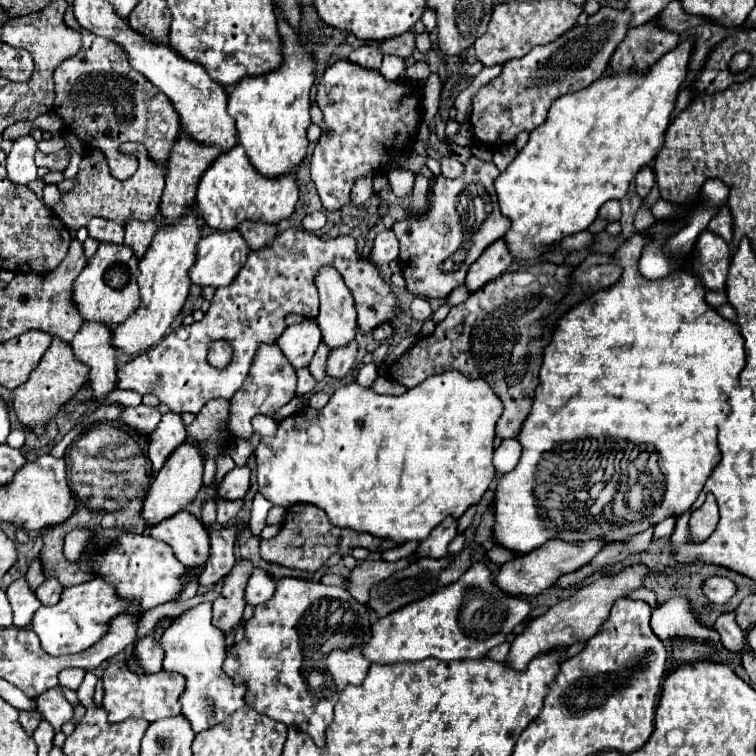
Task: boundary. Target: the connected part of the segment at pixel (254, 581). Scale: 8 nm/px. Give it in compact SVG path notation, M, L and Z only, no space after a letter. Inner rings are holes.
M255 568L255 572L249 578L249 584L245 588L245 600L251 606L263 604L273 596L275 590L275 578L263 570L263 568Z

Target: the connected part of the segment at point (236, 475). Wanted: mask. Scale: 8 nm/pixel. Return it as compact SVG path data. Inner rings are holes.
M235 466L231 472L227 472L217 486L217 496L225 500L237 500L243 498L249 488L249 468L247 466Z

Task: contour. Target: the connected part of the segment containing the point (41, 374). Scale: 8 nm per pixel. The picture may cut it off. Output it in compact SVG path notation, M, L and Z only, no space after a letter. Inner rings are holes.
M53 338L51 346L47 348L45 356L41 358L39 366L31 372L29 380L13 390L13 408L17 418L35 432L43 432L43 426L59 412L59 408L69 402L83 386L87 384L87 366L79 362L71 350L69 342L61 338Z

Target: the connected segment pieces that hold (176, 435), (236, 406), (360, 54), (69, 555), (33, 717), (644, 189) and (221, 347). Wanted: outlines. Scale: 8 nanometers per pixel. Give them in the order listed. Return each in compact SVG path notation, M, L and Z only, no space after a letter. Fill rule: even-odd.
M167 412L163 414L155 434L151 434L151 442L149 442L149 460L153 464L153 472L159 472L163 462L167 460L167 456L181 446L187 440L187 430L185 424L181 420L181 414L175 412Z
M263 344L259 346L251 370L239 388L239 392L231 398L231 436L233 438L251 438L253 428L251 428L251 418L255 414L267 414L273 416L273 412L281 406L285 406L287 400L295 396L295 386L297 386L297 370L283 358L283 352L279 350L277 344Z
M363 44L363 46L355 48L349 56L349 62L359 64L363 68L371 68L371 70L379 70L381 60L383 60L383 54L379 52L377 46L371 46L371 44Z
M73 530L73 532L69 532L67 538L65 538L65 558L69 562L77 562L79 556L85 552L89 540L91 540L89 530Z
M19 712L18 721L21 724L21 727L29 736L33 736L37 724L39 724L39 714L35 712Z
M643 166L643 170L639 170L639 174L635 176L635 184L637 184L637 194L641 198L645 198L655 184L655 174L653 174L651 166Z
M217 342L217 344L211 346L211 352L209 354L211 354L209 356L211 364L215 364L215 366L221 368L221 366L227 366L227 362L231 358L231 348L225 342Z

